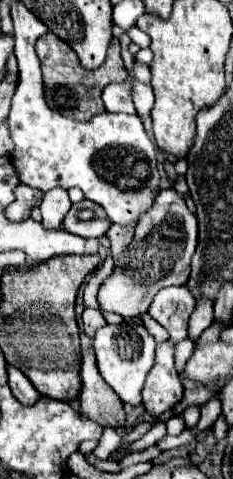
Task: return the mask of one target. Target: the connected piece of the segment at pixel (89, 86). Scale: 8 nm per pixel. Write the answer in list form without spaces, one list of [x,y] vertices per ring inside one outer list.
[[[48,32],[48,34],[44,34],[44,36],[38,38],[38,42],[36,42],[36,54],[38,54],[40,64],[42,64],[44,96],[46,96],[48,106],[52,110],[58,110],[60,114],[64,114],[68,118],[74,118],[74,120],[90,120],[94,114],[104,112],[104,102],[100,98],[102,88],[106,84],[110,84],[110,82],[116,82],[116,80],[122,82],[126,78],[126,70],[124,70],[122,56],[120,56],[120,42],[116,38],[110,44],[110,54],[108,54],[110,58],[104,62],[102,68],[98,68],[94,72],[82,70],[80,60],[74,54],[74,50],[64,40],[60,40],[56,34],[52,34],[52,32]]]

